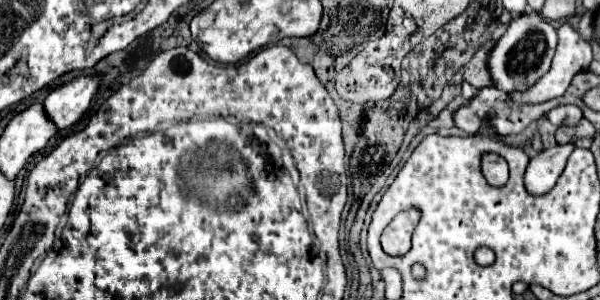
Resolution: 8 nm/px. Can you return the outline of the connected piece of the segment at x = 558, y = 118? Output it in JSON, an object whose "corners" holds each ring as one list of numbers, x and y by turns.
{"corners":[[571,104,558,106,547,113,547,119,549,119,555,127,575,125,575,123,579,123,581,117,583,117,583,115,581,115,581,108]]}

